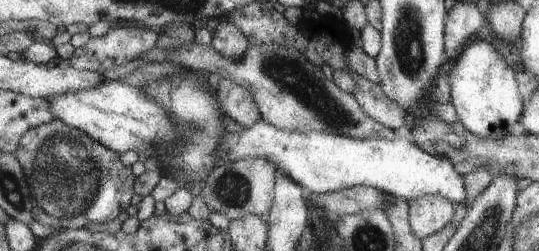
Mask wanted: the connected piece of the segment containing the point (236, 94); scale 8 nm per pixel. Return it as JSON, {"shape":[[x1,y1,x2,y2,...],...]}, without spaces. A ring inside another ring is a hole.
{"shape":[[227,78,219,80,217,99,224,115,232,117,243,127,252,126,262,119,252,91,233,80]]}

